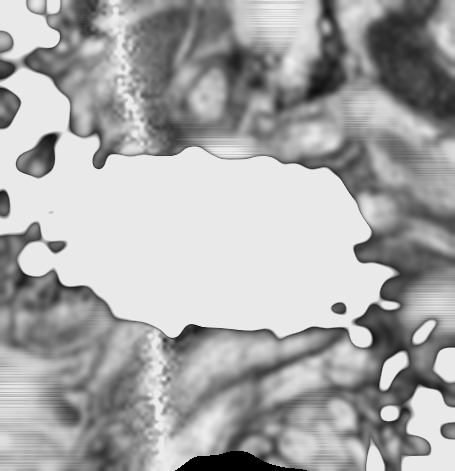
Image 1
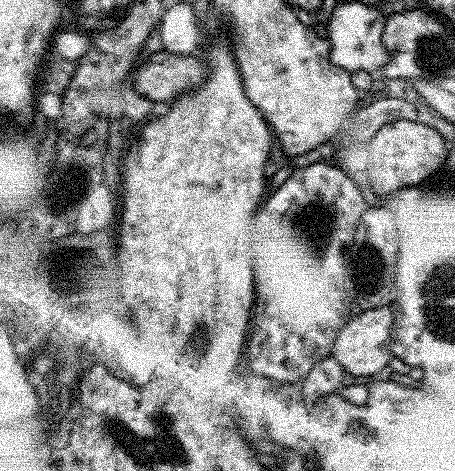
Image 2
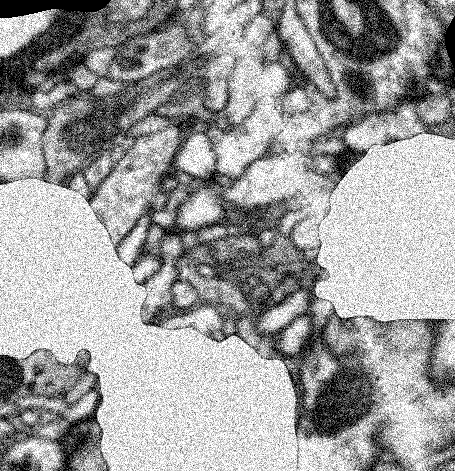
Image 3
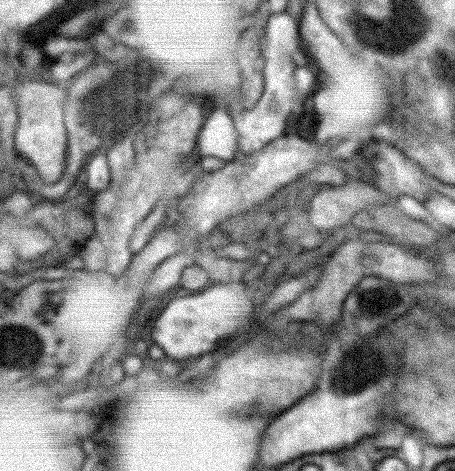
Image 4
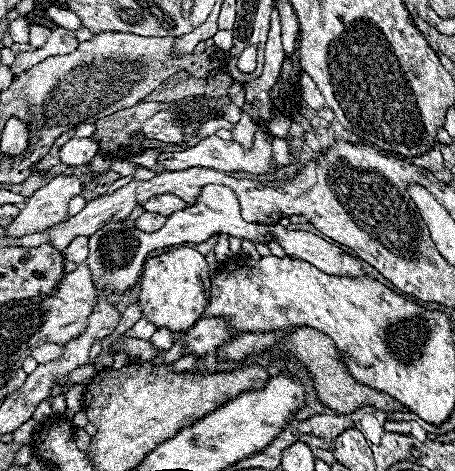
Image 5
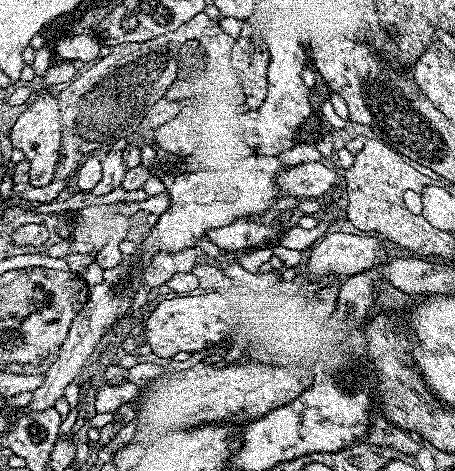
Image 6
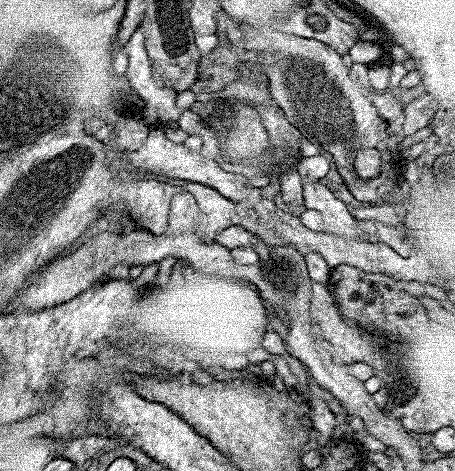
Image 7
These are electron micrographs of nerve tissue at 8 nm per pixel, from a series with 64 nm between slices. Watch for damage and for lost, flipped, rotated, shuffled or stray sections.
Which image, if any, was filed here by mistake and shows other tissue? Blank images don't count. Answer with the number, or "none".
2

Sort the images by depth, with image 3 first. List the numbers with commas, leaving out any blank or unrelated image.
3, 4, 6, 1, 7, 5

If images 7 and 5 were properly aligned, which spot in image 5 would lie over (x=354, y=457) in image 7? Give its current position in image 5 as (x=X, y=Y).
(x=44, y=439)

